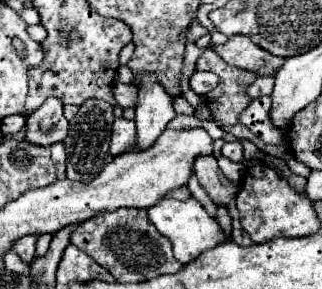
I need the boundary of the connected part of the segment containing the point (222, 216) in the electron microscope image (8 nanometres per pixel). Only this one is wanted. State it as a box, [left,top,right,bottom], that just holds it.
[215,207,231,237]

